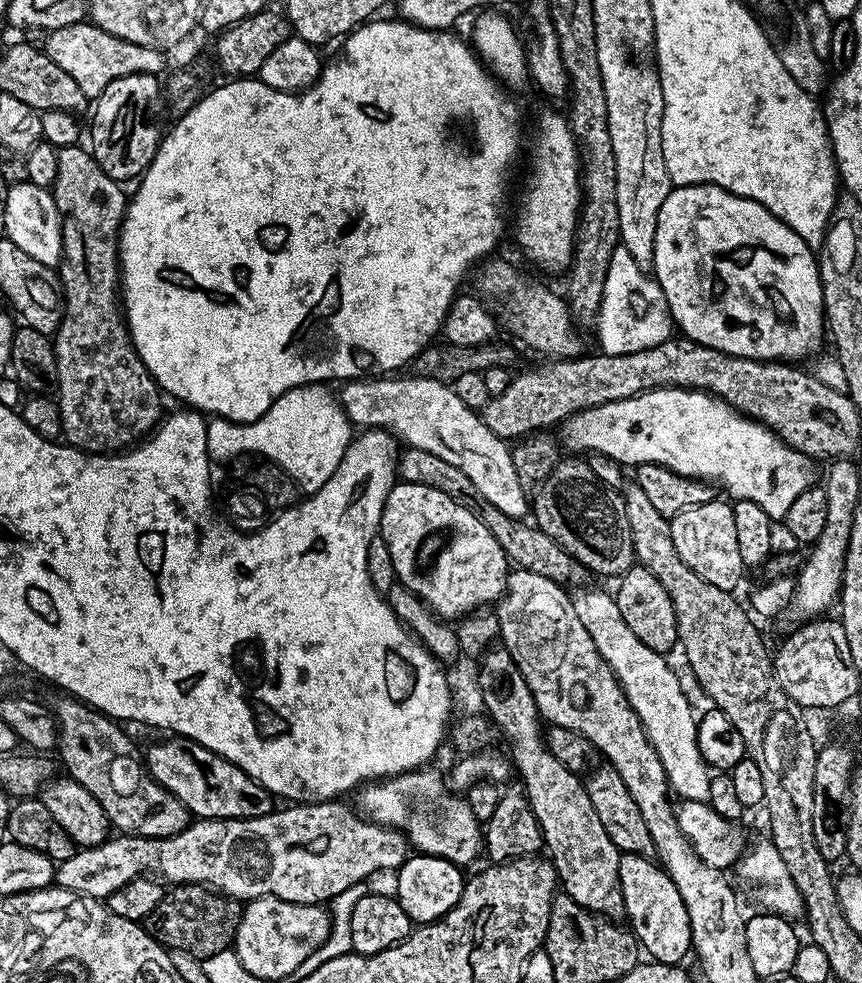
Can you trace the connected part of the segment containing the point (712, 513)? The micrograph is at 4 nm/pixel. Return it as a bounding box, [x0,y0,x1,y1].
[670,498,746,593]

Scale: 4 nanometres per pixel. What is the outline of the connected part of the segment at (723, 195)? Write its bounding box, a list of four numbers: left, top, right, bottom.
[652,184,826,362]

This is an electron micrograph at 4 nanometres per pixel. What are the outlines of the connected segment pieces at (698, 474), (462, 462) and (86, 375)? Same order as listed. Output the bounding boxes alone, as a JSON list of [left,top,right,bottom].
[[566,388,814,522],[338,374,530,517],[50,146,166,454]]

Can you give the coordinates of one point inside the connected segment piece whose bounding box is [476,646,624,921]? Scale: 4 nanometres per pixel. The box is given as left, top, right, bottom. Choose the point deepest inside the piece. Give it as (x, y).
(587, 864)

